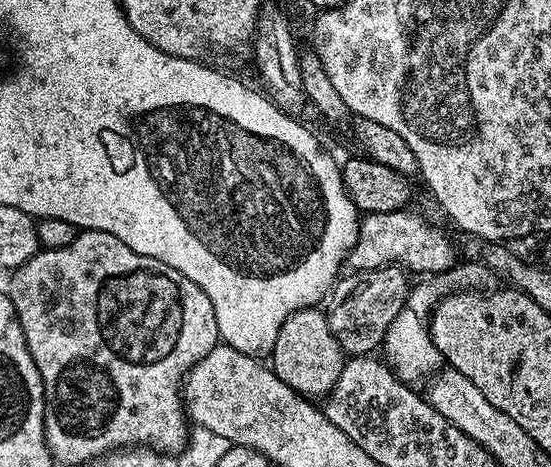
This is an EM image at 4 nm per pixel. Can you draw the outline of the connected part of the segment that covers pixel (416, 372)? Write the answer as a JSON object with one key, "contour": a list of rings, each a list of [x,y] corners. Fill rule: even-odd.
{"contour":[[[467,260],[467,264],[457,263],[445,273],[437,273],[429,276],[421,285],[411,286],[408,299],[404,306],[398,311],[396,318],[390,323],[384,335],[382,344],[382,357],[389,369],[405,383],[423,382],[432,376],[437,369],[441,368],[442,358],[438,347],[434,347],[432,336],[428,333],[430,314],[436,308],[442,297],[450,293],[466,289],[483,290],[491,286],[494,281],[494,274],[487,266],[477,260]],[[384,353],[384,354],[383,354]]]}

